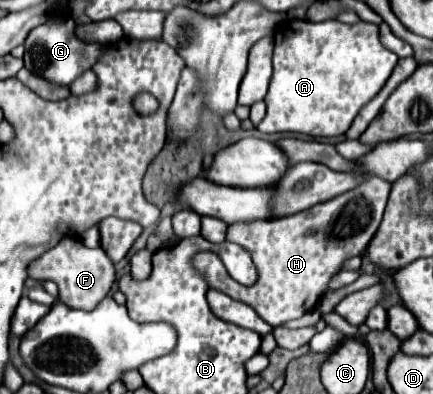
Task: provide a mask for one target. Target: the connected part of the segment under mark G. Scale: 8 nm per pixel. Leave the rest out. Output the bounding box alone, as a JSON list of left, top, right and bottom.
[24,21,106,87]

